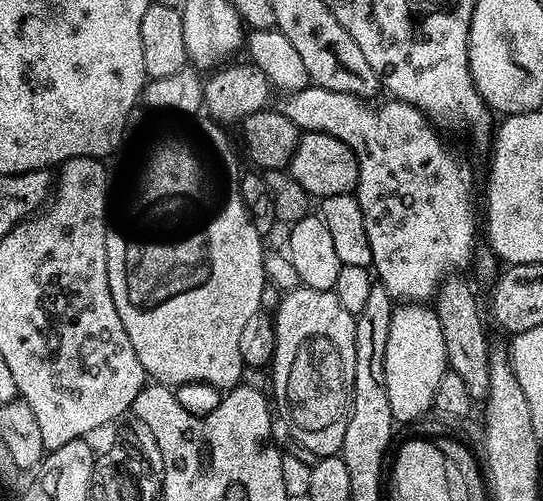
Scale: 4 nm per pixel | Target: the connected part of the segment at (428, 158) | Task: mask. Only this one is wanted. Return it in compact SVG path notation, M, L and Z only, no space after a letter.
M314 83L306 85L303 89L293 89L286 94L287 97L281 105L281 112L290 122L295 123L303 133L324 133L333 135L333 139L341 139L355 153L355 158L359 164L359 184L354 190L354 195L361 203L361 215L365 215L365 235L369 235L369 251L373 251L374 276L378 284L385 286L391 296L399 303L427 303L439 292L441 282L460 271L467 271L470 265L476 260L475 253L475 205L471 202L471 165L467 161L462 161L445 142L442 141L440 130L432 125L430 119L426 117L420 109L413 107L404 101L386 99L380 105L371 105L370 100L354 97L341 91L329 91L325 87Z

